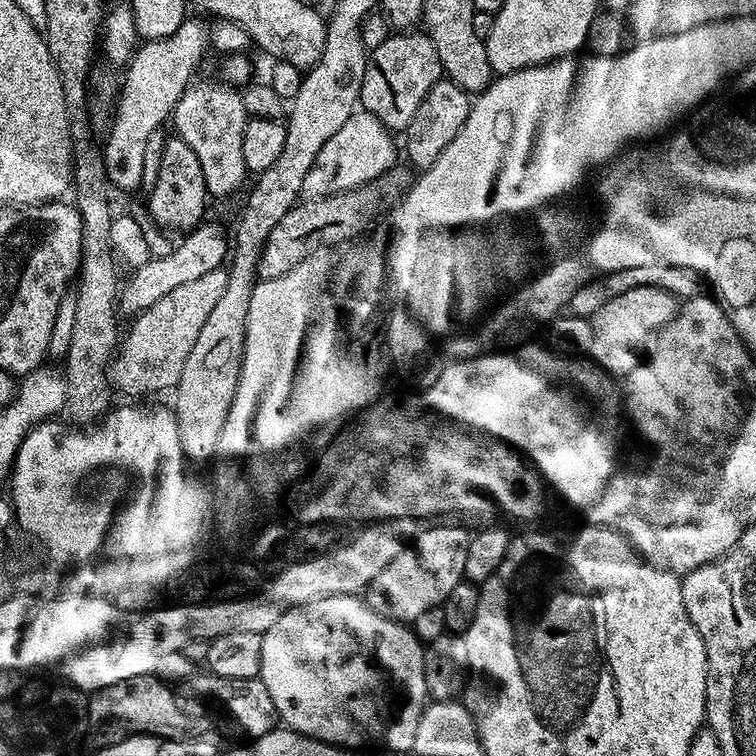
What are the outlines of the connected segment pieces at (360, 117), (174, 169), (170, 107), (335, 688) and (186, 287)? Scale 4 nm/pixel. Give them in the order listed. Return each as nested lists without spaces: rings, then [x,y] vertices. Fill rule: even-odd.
[[[358,110],[345,124],[328,139],[326,146],[318,150],[318,158],[314,158],[314,166],[306,173],[302,181],[300,195],[305,201],[321,200],[351,188],[357,188],[378,179],[398,163],[398,140],[390,129],[374,114]]]
[[[165,139],[158,178],[150,185],[150,192],[152,194],[148,198],[148,212],[152,215],[153,222],[164,228],[191,230],[205,219],[204,207],[210,203],[208,187],[202,178],[202,166],[198,166],[194,150],[190,150],[184,140]]]
[[[185,18],[182,26],[166,38],[143,41],[126,65],[124,86],[118,90],[118,101],[114,106],[116,117],[108,132],[108,141],[102,147],[104,169],[109,185],[128,192],[144,184],[146,166],[146,142],[150,134],[161,131],[164,119],[173,115],[176,103],[193,83],[192,71],[204,60],[204,51],[209,51],[209,25],[200,20]]]
[[[330,596],[318,598],[314,602],[306,602],[302,606],[294,606],[294,610],[286,610],[270,630],[262,636],[262,666],[258,679],[264,683],[266,690],[270,690],[270,698],[274,698],[274,706],[278,710],[281,721],[293,732],[301,736],[308,736],[311,740],[321,740],[323,744],[337,746],[353,746],[352,744],[372,744],[381,740],[392,752],[412,752],[414,734],[418,734],[418,721],[422,719],[424,705],[429,703],[430,697],[426,690],[426,674],[424,673],[424,649],[411,627],[399,620],[391,620],[378,610],[368,605],[367,599],[360,596]]]
[[[223,267],[202,274],[202,278],[194,278],[194,282],[185,282],[166,298],[158,298],[154,306],[139,313],[131,321],[132,324],[123,333],[118,347],[107,365],[109,385],[124,398],[144,398],[151,392],[164,392],[175,389],[178,378],[182,378],[182,366],[186,357],[194,347],[198,333],[206,323],[210,310],[214,310],[214,302],[222,298],[222,290],[226,290],[227,271]]]

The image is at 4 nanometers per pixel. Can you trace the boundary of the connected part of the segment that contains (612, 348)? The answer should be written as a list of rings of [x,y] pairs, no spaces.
[[[652,284],[626,290],[626,294],[610,298],[610,302],[606,302],[606,306],[600,307],[598,314],[590,318],[594,338],[588,340],[587,355],[612,376],[627,377],[628,373],[634,371],[640,361],[645,359],[650,345],[676,317],[677,311],[677,297],[670,295],[666,290],[655,288]]]

